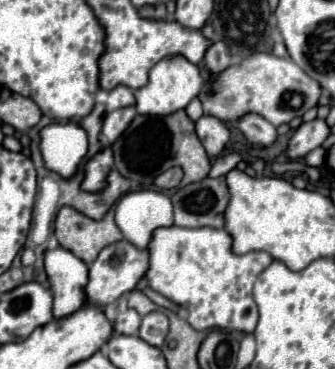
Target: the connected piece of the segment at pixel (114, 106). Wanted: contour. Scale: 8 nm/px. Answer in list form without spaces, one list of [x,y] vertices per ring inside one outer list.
[[[116,86],[108,92],[108,102],[106,102],[106,112],[124,108],[134,104],[134,92],[128,86]]]

